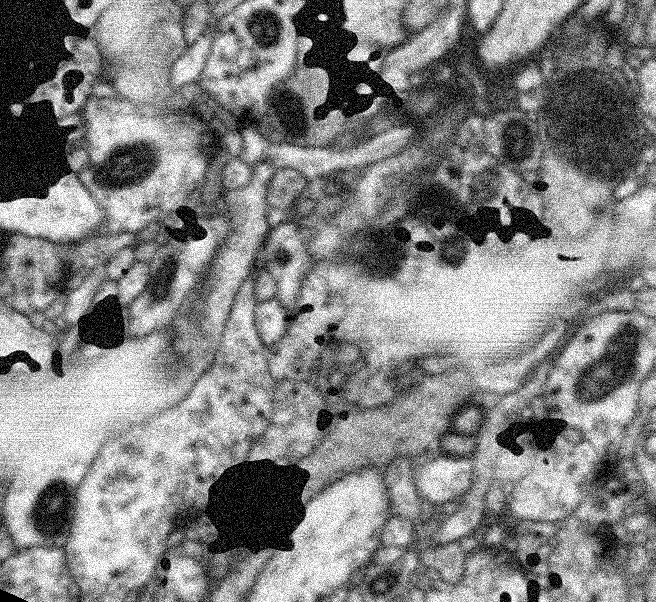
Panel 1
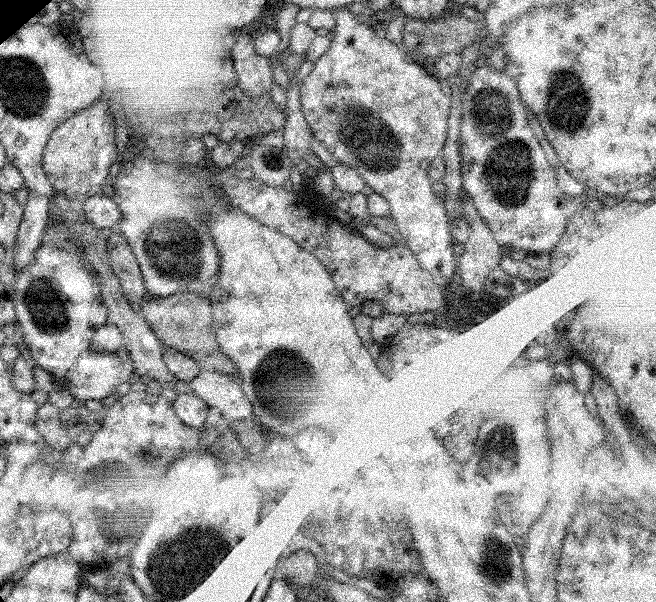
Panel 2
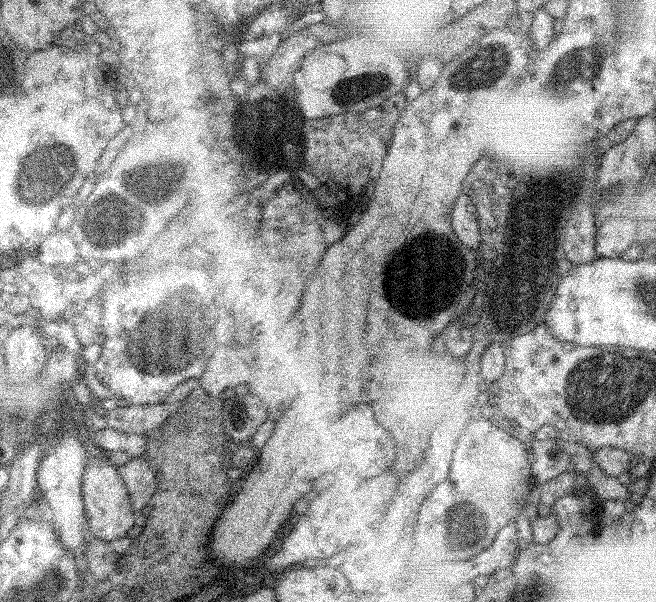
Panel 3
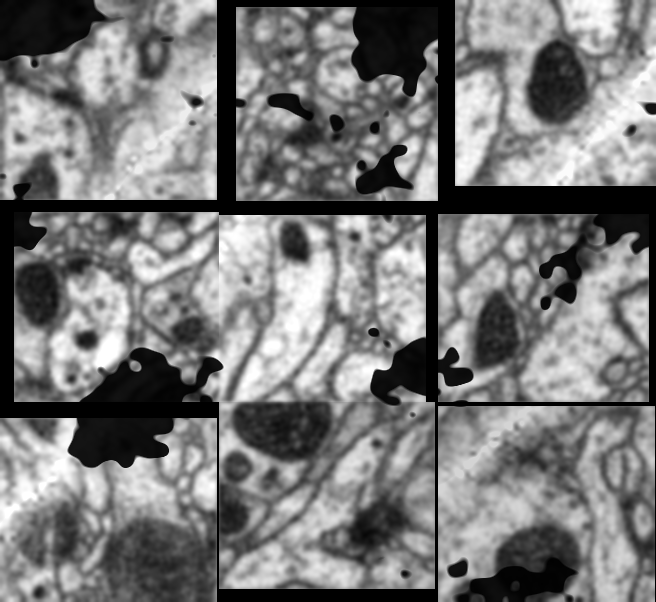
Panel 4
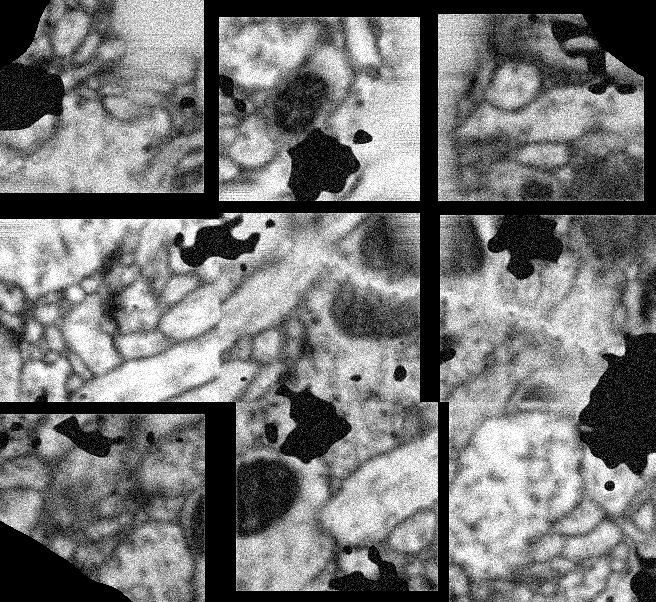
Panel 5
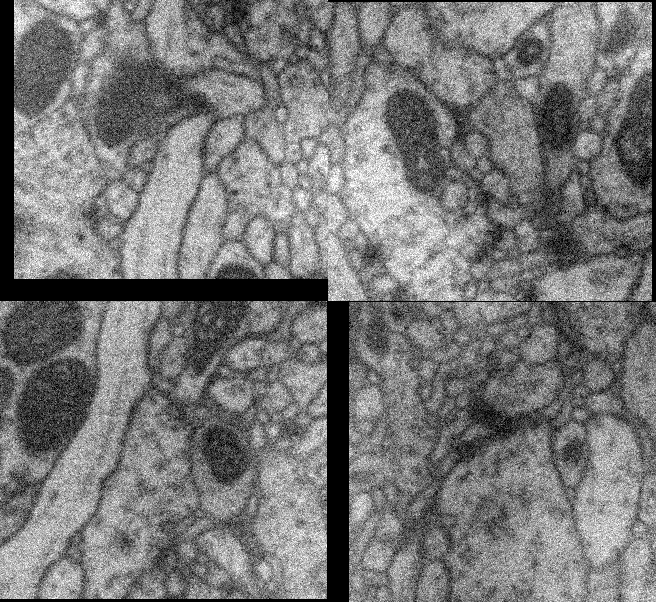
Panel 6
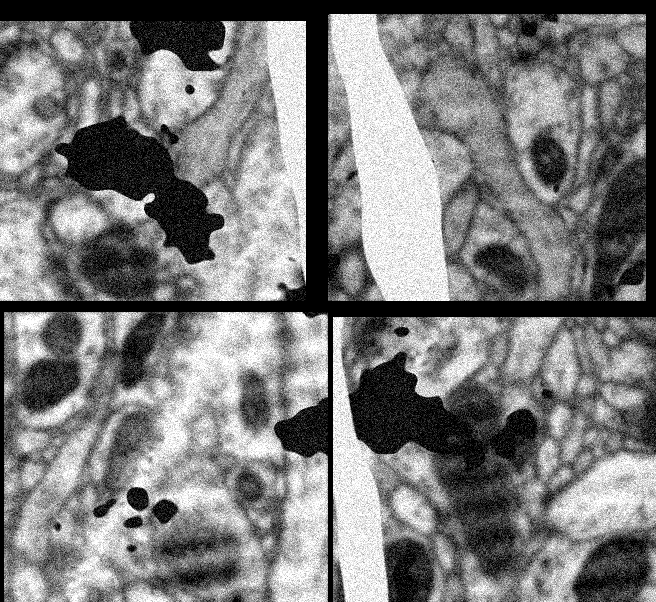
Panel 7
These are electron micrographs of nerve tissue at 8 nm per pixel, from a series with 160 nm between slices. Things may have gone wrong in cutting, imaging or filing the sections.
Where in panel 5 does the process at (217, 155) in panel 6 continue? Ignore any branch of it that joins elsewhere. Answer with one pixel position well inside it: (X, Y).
(135, 343)

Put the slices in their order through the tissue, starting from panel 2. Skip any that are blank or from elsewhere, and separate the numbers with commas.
2, 3, 7, 1, 4, 5, 6

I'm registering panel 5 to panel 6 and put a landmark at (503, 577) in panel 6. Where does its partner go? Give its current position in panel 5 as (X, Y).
(542, 475)

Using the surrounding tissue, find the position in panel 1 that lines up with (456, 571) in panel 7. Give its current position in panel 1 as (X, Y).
(266, 240)

